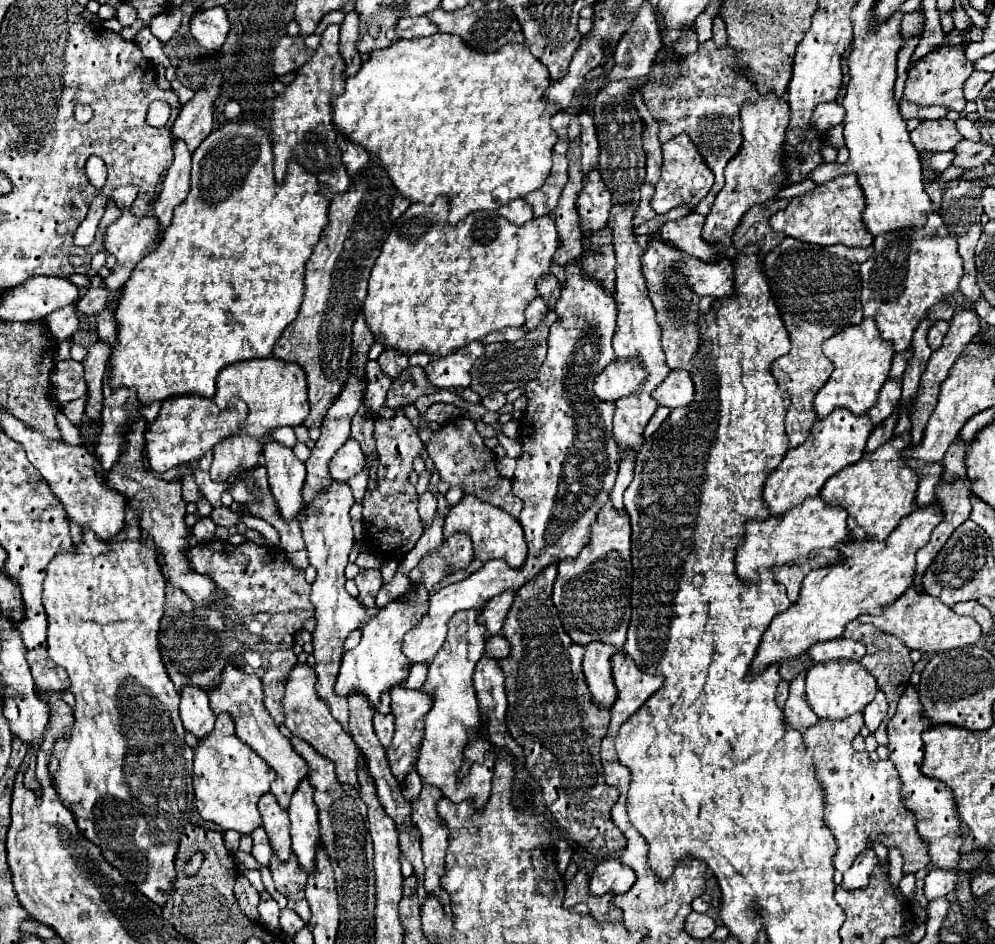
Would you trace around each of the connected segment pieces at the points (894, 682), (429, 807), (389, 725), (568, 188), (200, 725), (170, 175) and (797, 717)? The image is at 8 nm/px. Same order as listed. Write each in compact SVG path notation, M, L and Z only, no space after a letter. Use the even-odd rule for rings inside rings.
M851 621L851 623L847 625L843 637L855 639L855 641L863 641L863 643L867 645L867 653L865 653L865 657L863 657L861 661L863 661L863 665L875 675L877 685L879 685L879 689L885 693L887 703L889 703L887 719L881 723L881 727L879 727L877 733L875 733L877 743L883 745L883 747L887 747L887 743L889 743L889 741L887 741L887 721L893 717L895 707L897 707L897 701L899 701L901 693L907 689L909 677L911 677L911 673L913 673L913 661L911 661L911 657L909 657L911 651L909 651L909 647L907 647L901 639L897 639L897 637L893 637L893 635L887 635L887 633L883 633L883 631L877 631L873 625L861 625L859 621Z
M423 783L419 797L411 803L411 819L421 831L421 847L425 861L425 881L423 887L427 893L437 895L445 903L447 915L451 915L447 893L441 887L441 875L445 875L445 851L449 847L447 825L439 819L435 803L441 799L441 791L433 785Z
M375 711L373 725L375 725L375 733L377 733L381 745L389 747L391 745L391 735L395 731L395 719L393 719L393 715L391 713L389 715L381 715L381 713Z
M577 115L571 117L571 125L569 125L569 151L567 151L567 159L569 159L569 181L563 187L563 193L557 201L555 207L555 223L557 223L557 233L561 239L561 247L557 249L557 253L553 255L553 263L557 265L567 265L571 261L577 261L583 253L583 245L581 245L581 229L579 229L579 221L577 221L577 209L575 209L575 199L577 193L583 187L583 171L581 171L581 163L579 163L579 123L577 123Z
M185 687L181 693L181 719L187 731L199 741L205 739L215 725L215 713L209 707L209 697L199 687Z
M183 141L173 143L175 159L163 179L161 193L157 195L157 201L153 205L153 215L159 221L159 229L167 229L173 219L173 209L185 201L189 195L189 171L191 171L191 153L187 151L187 145Z
M799 673L791 683L789 683L789 699L785 703L785 719L791 727L795 727L797 731L805 731L807 727L811 727L815 721L819 721L819 717L813 713L811 705L807 703L807 695L805 695L805 673Z

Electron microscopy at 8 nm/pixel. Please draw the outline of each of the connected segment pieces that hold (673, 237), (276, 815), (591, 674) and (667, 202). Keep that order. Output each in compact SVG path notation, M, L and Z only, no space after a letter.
M695 213L695 215L685 215L679 221L669 221L655 231L655 235L663 241L669 243L671 247L685 251L687 255L693 255L703 261L715 261L715 247L703 241L701 237L701 227L705 223L705 217Z
M271 793L263 795L259 801L259 813L263 817L263 827L269 835L273 853L279 857L279 861L287 861L291 855L291 837L289 837L289 815L275 803L275 797Z
M589 643L585 647L585 657L583 657L583 671L585 679L591 691L591 697L597 705L611 707L617 695L613 675L611 675L611 657L615 653L625 653L621 647L605 645L605 643Z
M681 133L663 145L663 171L657 183L655 197L651 199L651 207L657 215L665 215L667 211L679 205L695 209L699 201L711 191L711 187L713 187L713 173L703 163L699 151L695 151L695 145L691 143L691 139L687 139L687 135Z

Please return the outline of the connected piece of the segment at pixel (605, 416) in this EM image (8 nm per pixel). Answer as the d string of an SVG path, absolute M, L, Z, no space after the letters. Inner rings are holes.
M579 259L579 263L571 263L571 267L563 267L567 271L567 287L561 289L561 297L555 307L557 321L551 325L549 331L549 351L537 377L531 383L527 383L523 391L523 395L527 397L527 407L519 421L521 427L519 443L523 445L523 453L517 457L517 469L513 475L513 493L523 501L523 511L519 515L519 521L525 529L529 555L519 569L509 567L503 559L491 559L471 577L447 585L435 595L431 595L427 613L423 615L419 625L405 635L403 653L411 661L411 665L431 663L435 659L437 651L441 649L447 636L449 619L453 617L455 611L483 607L491 597L503 591L509 589L517 591L535 575L539 575L539 571L543 571L547 565L579 555L581 547L589 543L591 523L597 519L599 509L603 507L603 503L609 499L613 491L617 469L619 469L619 445L613 439L615 403L605 403L595 397L593 379L599 371L603 371L603 367L607 367L607 363L615 359L611 341L617 331L617 307L613 295L605 291L601 283L583 279L581 265L583 263Z

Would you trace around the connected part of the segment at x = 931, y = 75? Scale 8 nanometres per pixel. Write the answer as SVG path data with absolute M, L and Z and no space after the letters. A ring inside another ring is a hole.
M939 47L927 53L915 67L909 69L909 77L905 83L905 97L917 105L943 105L951 111L963 111L967 99L963 97L963 83L973 73L973 63L965 59L963 47Z

